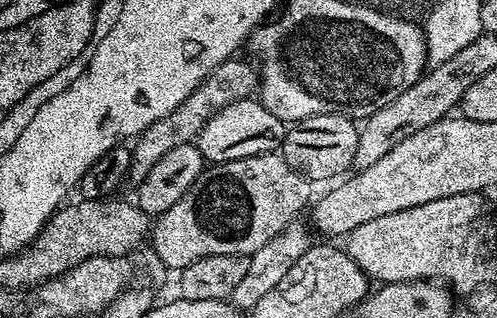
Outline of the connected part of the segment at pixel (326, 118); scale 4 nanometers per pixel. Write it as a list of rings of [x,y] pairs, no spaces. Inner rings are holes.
[[[336,113],[313,115],[304,121],[294,122],[288,128],[281,152],[289,167],[293,167],[308,181],[330,182],[332,179],[342,178],[354,166],[358,138],[359,125],[352,118],[342,117]],[[330,177],[335,178],[330,179]]]

